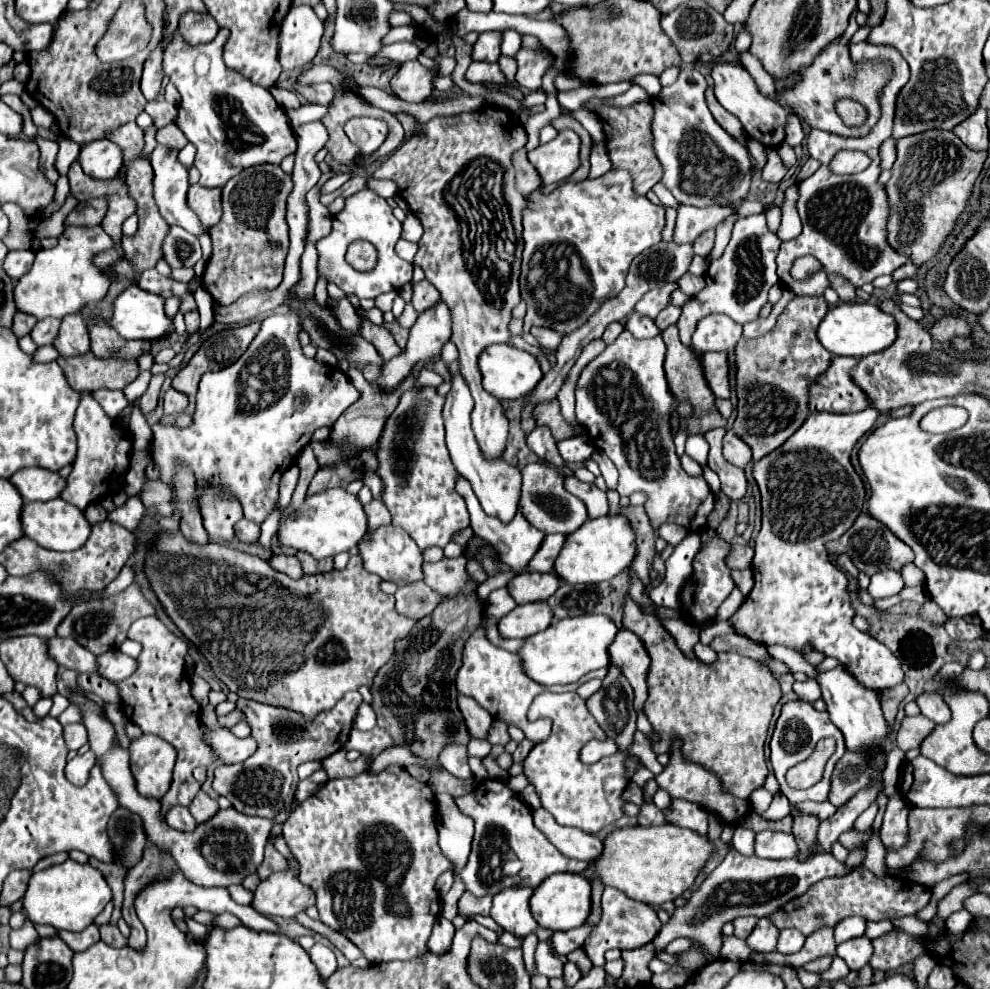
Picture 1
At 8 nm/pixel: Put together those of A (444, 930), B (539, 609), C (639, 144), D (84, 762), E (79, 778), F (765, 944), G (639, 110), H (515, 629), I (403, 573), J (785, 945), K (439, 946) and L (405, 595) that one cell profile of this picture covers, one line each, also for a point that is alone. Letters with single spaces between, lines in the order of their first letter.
A K
B H
C G
D E
F
I
J
L

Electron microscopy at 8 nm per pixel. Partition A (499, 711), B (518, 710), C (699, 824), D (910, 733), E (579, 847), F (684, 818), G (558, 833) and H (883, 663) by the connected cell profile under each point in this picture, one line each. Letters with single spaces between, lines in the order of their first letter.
A B
C F
D
E G
H

